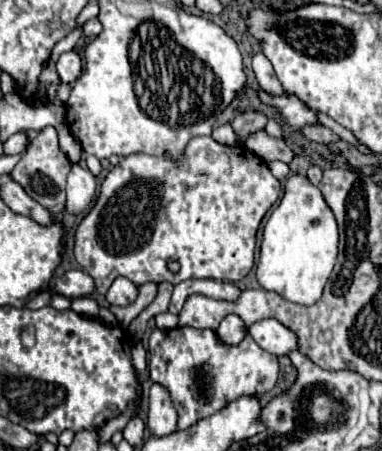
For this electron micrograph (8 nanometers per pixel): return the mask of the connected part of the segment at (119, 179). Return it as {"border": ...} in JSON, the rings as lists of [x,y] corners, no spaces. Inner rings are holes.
{"border":[[[203,136],[203,138],[193,138],[189,144],[187,144],[187,150],[183,154],[183,162],[181,164],[171,164],[169,160],[165,158],[159,158],[159,156],[149,156],[149,154],[131,154],[131,156],[125,156],[117,166],[113,166],[109,170],[109,174],[105,176],[103,184],[101,184],[101,196],[97,198],[95,206],[91,208],[91,212],[83,218],[83,222],[77,226],[77,232],[75,232],[75,244],[73,244],[73,254],[75,254],[75,260],[79,262],[79,266],[91,274],[91,278],[95,280],[95,292],[97,294],[105,294],[109,290],[109,286],[113,284],[115,278],[119,276],[125,276],[129,278],[131,282],[135,282],[137,286],[145,284],[145,282],[171,282],[171,284],[179,284],[187,278],[213,278],[213,280],[227,280],[227,282],[239,282],[241,278],[247,276],[247,272],[253,268],[253,256],[255,256],[255,234],[257,234],[257,228],[265,216],[265,212],[277,202],[279,198],[279,192],[281,192],[281,184],[279,180],[269,172],[267,168],[267,162],[261,160],[259,156],[255,156],[253,152],[249,152],[247,148],[243,146],[225,146],[225,144],[219,144],[215,142],[211,136]],[[175,260],[179,264],[179,270],[177,272],[171,272],[169,270],[169,262]]]}

